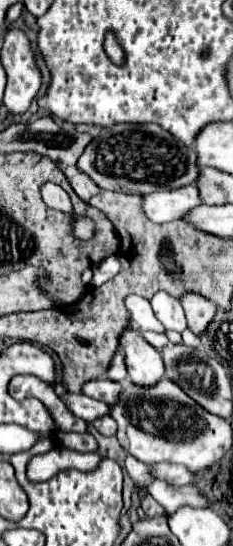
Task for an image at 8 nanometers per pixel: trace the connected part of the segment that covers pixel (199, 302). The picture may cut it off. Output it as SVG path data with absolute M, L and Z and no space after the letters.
M186 293L180 303L184 307L190 331L196 337L200 337L208 329L208 325L214 321L216 305L208 299L204 299L202 295L196 295L196 293Z

